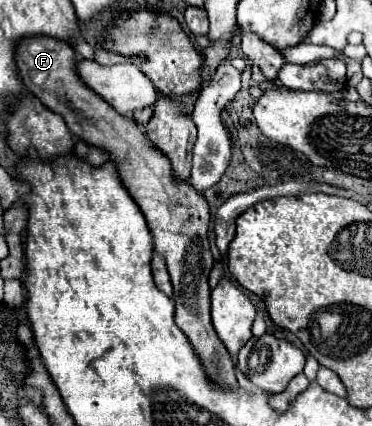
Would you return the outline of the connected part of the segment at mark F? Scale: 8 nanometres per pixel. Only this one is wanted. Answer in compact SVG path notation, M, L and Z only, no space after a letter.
M30 37L18 45L16 57L18 71L26 89L36 95L42 105L58 113L66 121L72 135L110 155L110 161L114 161L122 185L128 189L142 215L146 217L148 229L154 239L154 251L166 259L168 273L174 285L172 299L176 303L176 325L194 345L208 375L220 385L236 385L232 357L228 355L224 343L218 339L210 321L208 275L214 259L210 255L208 243L210 209L206 199L188 181L178 181L174 177L170 159L148 141L146 133L138 129L134 119L128 119L114 111L80 79L76 69L76 51L72 49L72 45L50 37Z

